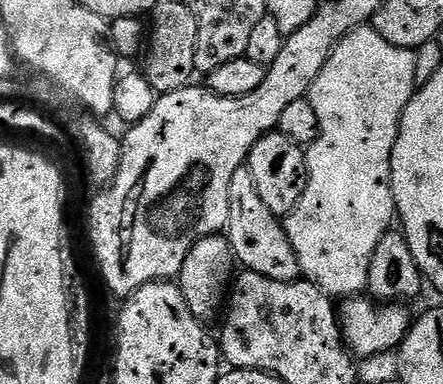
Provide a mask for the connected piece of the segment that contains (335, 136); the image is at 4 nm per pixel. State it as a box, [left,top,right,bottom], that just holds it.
[283,25,418,300]

